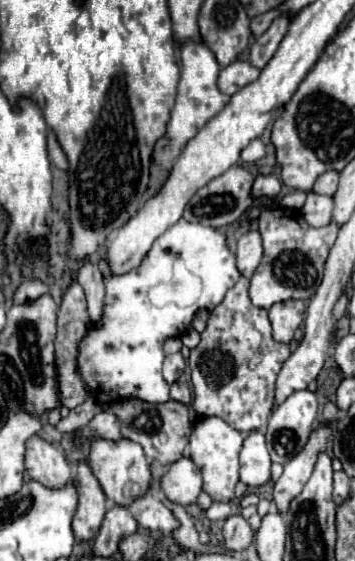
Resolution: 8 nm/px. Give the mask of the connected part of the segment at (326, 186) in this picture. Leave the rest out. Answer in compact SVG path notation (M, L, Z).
M329 170L329 172L323 172L317 178L317 182L313 186L313 192L317 192L317 194L329 194L331 196L337 190L337 184L339 184L339 172L337 170Z

